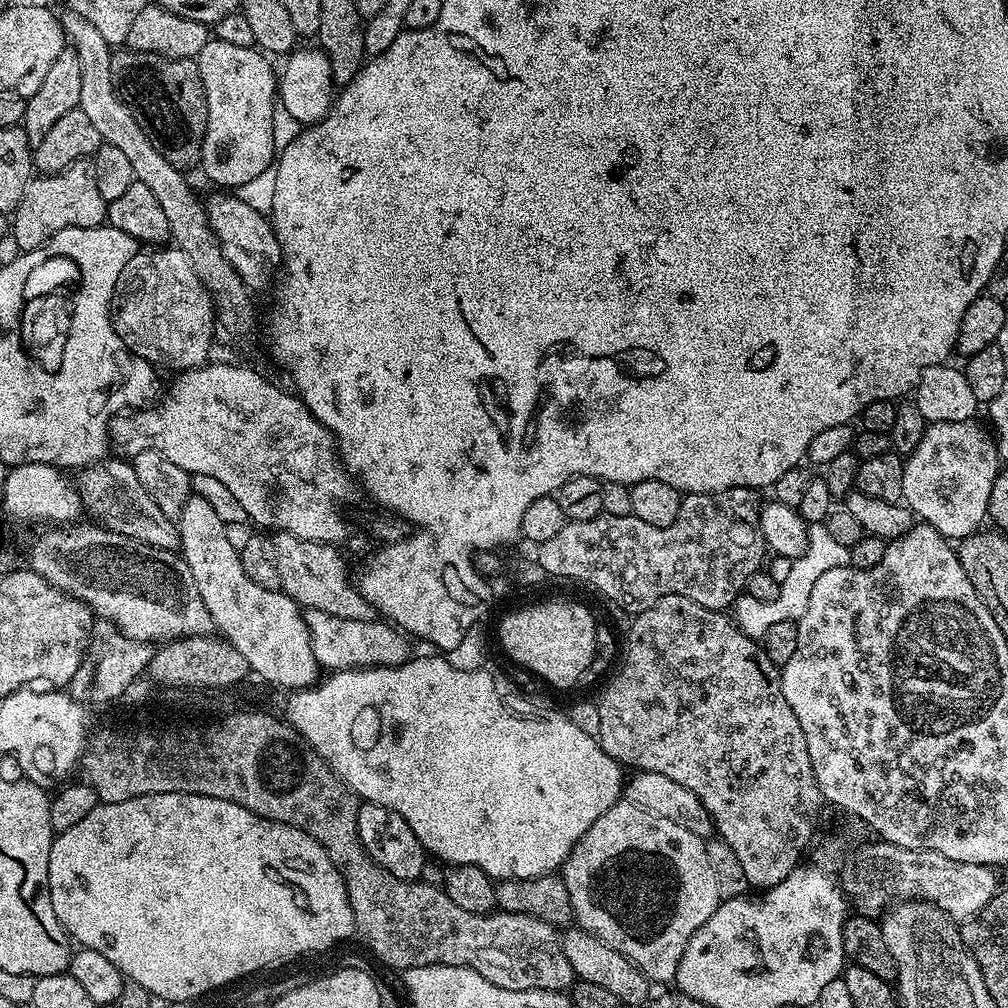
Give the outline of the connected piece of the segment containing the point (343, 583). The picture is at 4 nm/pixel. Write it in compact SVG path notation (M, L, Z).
M276 532L270 540L270 551L280 575L280 587L301 609L323 610L338 618L371 620L374 609L360 593L359 587L348 577L348 568L337 549L330 544L310 542L306 538L294 538L294 534Z

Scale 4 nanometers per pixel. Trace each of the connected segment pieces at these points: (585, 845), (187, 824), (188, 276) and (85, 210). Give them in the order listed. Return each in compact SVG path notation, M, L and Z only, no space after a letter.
M627 802L610 806L610 810L582 834L564 860L562 875L570 893L575 923L602 938L606 946L614 946L618 954L639 966L649 981L656 983L657 980L660 984L675 981L678 962L682 962L690 938L722 903L718 882L710 870L710 858L706 858L705 841L690 834L686 826L643 812L637 804Z
M146 794L130 798L126 802L97 804L78 826L59 833L50 846L50 870L48 871L48 889L50 902L54 902L54 914L62 922L64 931L79 947L98 950L119 966L125 978L146 986L152 997L160 996L163 1000L192 1000L195 996L204 996L207 992L223 989L230 978L246 974L258 966L268 966L271 960L284 958L290 953L324 952L332 948L336 940L344 940L356 931L354 914L346 894L344 880L338 874L330 854L310 834L298 830L289 824L274 822L222 798L210 798L202 794Z
M160 246L155 250L138 250L130 262L122 270L112 295L112 325L122 338L125 348L146 364L157 369L169 368L169 373L185 372L191 368L200 368L209 363L208 351L214 345L216 331L216 310L212 296L202 286L198 274L194 274L194 266L190 266L190 258L181 248Z
M94 159L79 160L61 172L33 175L18 206L10 216L10 236L16 239L20 252L42 248L58 230L67 228L97 228L108 219L108 201L98 191L94 174Z

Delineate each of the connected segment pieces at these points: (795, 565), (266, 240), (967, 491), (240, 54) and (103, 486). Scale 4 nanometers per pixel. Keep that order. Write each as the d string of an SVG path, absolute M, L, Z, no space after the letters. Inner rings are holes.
M827 523L810 524L808 526L808 535L810 537L810 546L798 559L792 561L790 574L787 576L786 582L780 584L778 594L773 600L770 602L758 602L758 598L750 598L747 594L741 594L736 598L734 603L735 622L751 640L763 641L766 630L770 630L770 626L776 625L777 622L799 621L800 616L806 614L806 605L810 603L810 593L814 590L814 582L818 582L818 578L822 578L822 574L826 574L826 570L849 567L849 548L841 546L830 535Z
M217 191L217 196L207 197L206 207L210 226L222 246L222 254L226 254L226 262L242 278L242 282L253 293L259 294L264 287L272 280L276 268L282 264L282 245L276 236L276 231L272 229L272 221L265 213L253 210L251 206L246 206L235 194L227 191Z
M970 419L928 424L921 442L904 460L903 501L921 521L932 524L942 535L949 538L970 536L983 525L982 522L985 523L990 490L993 489L1002 464L993 435L976 423L975 419Z
M210 38L195 57L202 74L208 121L200 151L199 167L221 189L241 188L262 170L273 167L278 150L274 146L274 114L278 107L278 76L263 51L234 46Z
M105 458L99 464L91 465L83 469L81 480L78 480L78 491L80 494L80 502L85 513L88 512L93 521L97 525L103 526L117 532L123 536L128 536L132 540L141 540L144 544L149 544L155 548L165 548L167 552L176 552L180 546L180 529L166 515L162 514L162 510L158 510L158 506L154 502L154 498L150 498L150 494L146 494L146 490L142 486L142 482L138 482L138 474L134 474L131 463L124 458Z

